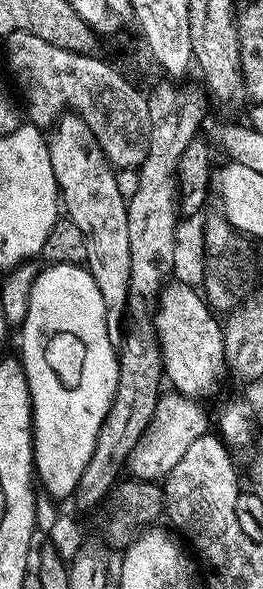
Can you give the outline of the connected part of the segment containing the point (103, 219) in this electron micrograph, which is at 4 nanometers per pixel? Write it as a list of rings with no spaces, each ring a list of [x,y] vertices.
[[[66,114],[54,133],[49,133],[52,170],[60,189],[60,204],[65,215],[80,230],[88,242],[88,258],[85,267],[89,268],[106,307],[108,334],[118,338],[124,332],[124,317],[130,302],[130,275],[132,274],[132,250],[128,246],[127,197],[122,196],[115,169],[106,159],[102,148],[96,142],[92,130],[77,114]]]

